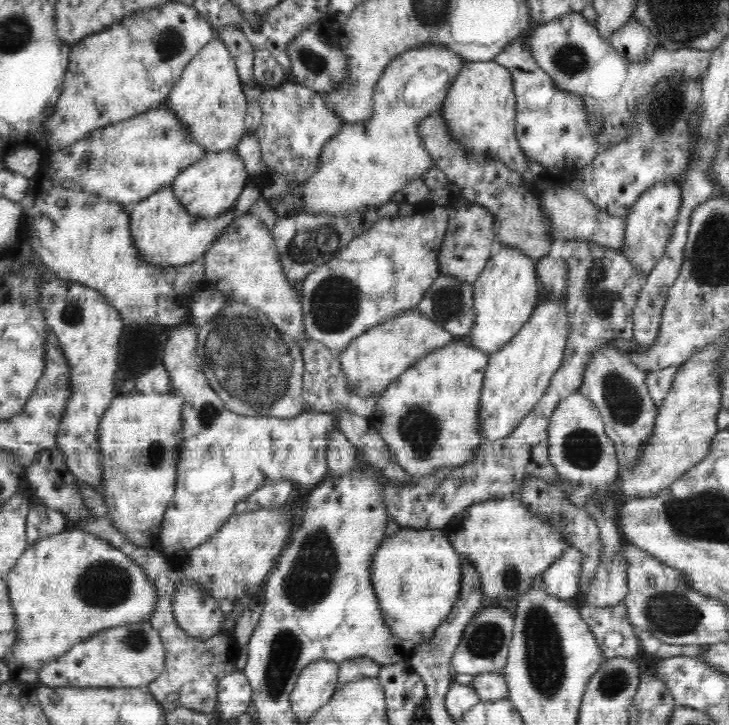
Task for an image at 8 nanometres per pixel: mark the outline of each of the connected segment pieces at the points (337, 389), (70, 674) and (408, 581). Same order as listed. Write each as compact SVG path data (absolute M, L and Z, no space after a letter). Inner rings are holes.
M304 336L300 340L300 350L305 364L303 376L302 398L306 402L308 410L317 413L338 414L340 411L348 411L360 416L372 416L378 404L379 394L362 397L354 392L349 392L346 375L340 367L340 359L325 344L319 343Z
M148 620L122 627L107 627L95 637L78 641L68 652L48 661L39 670L40 684L50 688L102 686L130 688L150 684L165 667L166 651L160 635Z
M402 528L392 536L386 536L372 556L370 577L374 585L374 593L380 601L380 609L384 615L384 623L390 631L402 639L406 651L413 651L416 644L430 640L437 626L450 614L456 600L460 598L460 584L462 582L462 560L444 535L442 529L412 529Z

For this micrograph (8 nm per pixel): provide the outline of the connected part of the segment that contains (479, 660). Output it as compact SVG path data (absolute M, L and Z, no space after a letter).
M484 605L482 610L464 629L460 644L454 651L449 668L453 674L482 674L483 672L502 673L507 663L509 644L514 630L514 618L506 608L498 605Z

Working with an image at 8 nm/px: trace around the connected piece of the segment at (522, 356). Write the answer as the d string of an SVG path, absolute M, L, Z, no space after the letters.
M542 299L530 320L500 350L489 355L482 395L480 395L480 428L483 441L503 439L538 404L546 394L554 373L564 358L570 334L570 318L565 302Z

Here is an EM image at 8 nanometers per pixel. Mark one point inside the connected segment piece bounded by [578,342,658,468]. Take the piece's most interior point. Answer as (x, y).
(618, 388)

